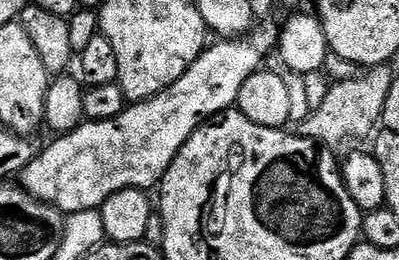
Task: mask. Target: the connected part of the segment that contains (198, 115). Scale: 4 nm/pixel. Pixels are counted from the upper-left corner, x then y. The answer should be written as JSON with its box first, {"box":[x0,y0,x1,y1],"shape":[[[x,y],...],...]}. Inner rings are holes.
{"box":[18,25,278,214],"shape":[[[264,25],[253,28],[250,33],[237,40],[217,40],[209,44],[201,57],[192,64],[170,87],[166,88],[156,97],[147,101],[138,101],[129,104],[123,113],[114,119],[105,121],[85,120],[70,132],[57,136],[43,146],[37,156],[29,165],[18,174],[19,184],[28,196],[35,201],[44,201],[59,209],[61,214],[77,213],[87,209],[99,209],[110,195],[123,189],[142,189],[145,191],[159,186],[164,172],[178,155],[180,148],[194,135],[199,125],[209,121],[219,113],[225,112],[240,100],[240,92],[246,79],[261,68],[260,65],[268,57],[268,52],[275,50],[278,45],[277,26]]]}

